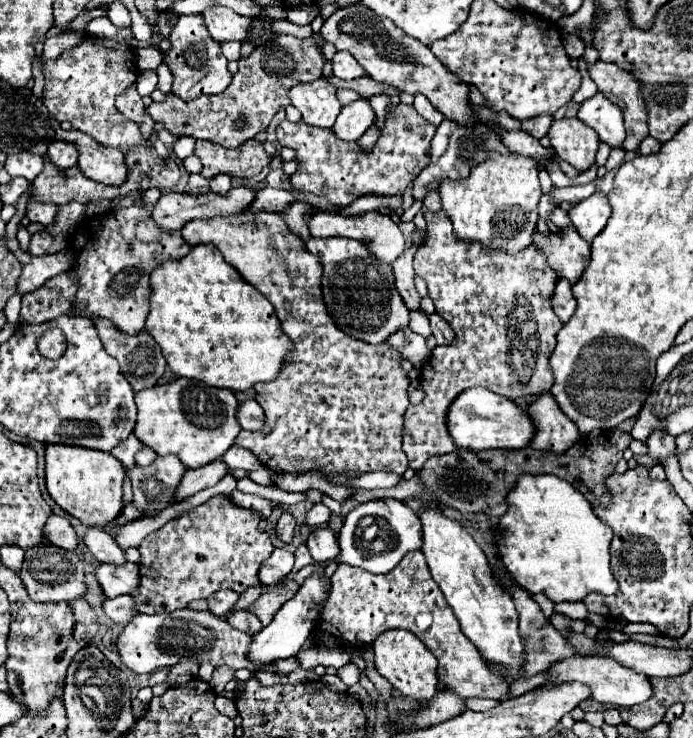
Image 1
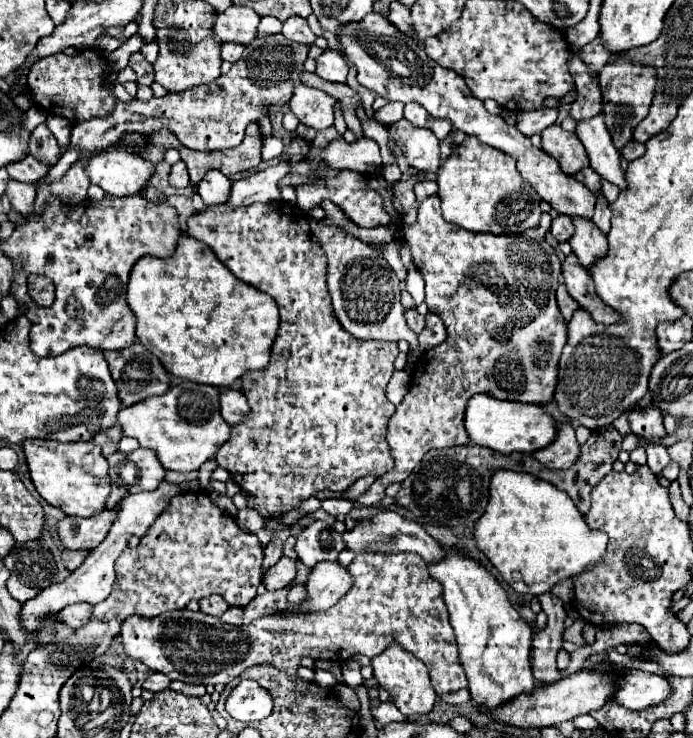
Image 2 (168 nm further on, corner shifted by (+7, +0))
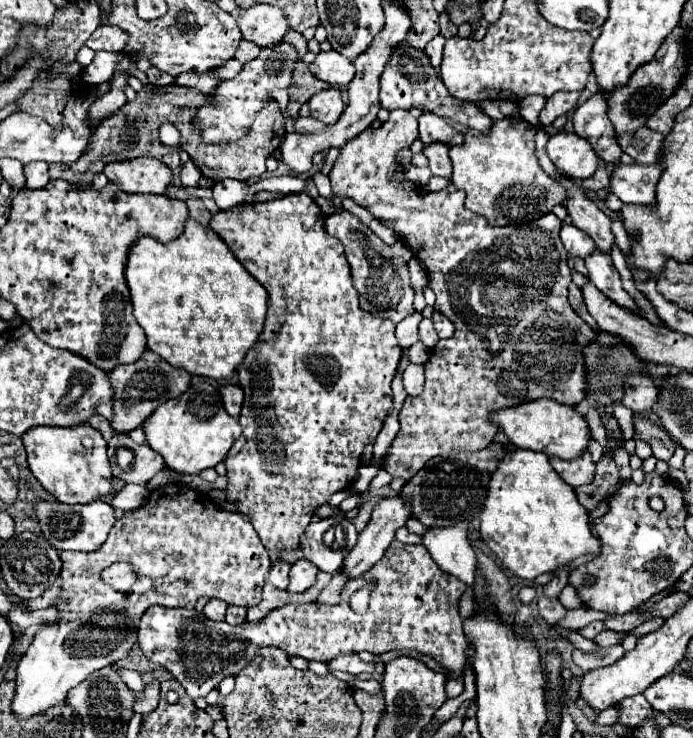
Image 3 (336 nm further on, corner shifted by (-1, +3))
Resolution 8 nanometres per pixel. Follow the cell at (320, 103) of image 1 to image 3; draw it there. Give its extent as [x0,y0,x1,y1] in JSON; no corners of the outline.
[308,88,344,124]

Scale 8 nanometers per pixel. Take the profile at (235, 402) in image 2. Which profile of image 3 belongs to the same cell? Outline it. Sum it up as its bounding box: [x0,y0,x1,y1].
[220,384,244,418]

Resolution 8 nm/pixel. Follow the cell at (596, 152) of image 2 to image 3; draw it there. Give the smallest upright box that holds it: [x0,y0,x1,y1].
[610,164,662,206]

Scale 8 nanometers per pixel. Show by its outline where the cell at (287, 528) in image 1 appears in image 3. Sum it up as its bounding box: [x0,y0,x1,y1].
[268,562,290,590]

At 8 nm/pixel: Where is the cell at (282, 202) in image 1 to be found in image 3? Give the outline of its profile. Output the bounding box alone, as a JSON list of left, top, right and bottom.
[330,109,596,480]

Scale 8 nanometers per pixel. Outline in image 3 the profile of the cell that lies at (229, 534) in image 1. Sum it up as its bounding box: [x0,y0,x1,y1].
[12,484,270,720]

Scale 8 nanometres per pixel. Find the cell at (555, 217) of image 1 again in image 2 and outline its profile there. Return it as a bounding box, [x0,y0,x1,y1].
[550,215,572,241]

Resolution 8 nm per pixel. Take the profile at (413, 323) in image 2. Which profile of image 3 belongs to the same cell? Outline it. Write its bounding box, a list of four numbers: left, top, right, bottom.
[420,318,438,348]

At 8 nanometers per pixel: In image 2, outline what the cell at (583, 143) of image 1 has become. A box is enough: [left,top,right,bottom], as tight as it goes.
[542,125,590,175]

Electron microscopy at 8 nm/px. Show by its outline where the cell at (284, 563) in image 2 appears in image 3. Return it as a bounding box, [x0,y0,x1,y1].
[290,560,316,592]

